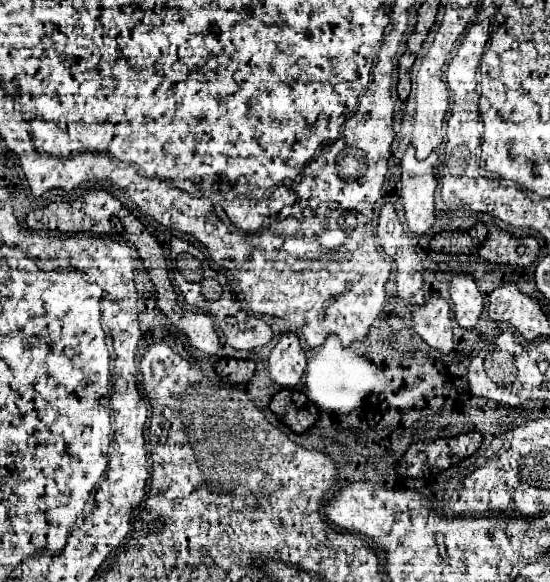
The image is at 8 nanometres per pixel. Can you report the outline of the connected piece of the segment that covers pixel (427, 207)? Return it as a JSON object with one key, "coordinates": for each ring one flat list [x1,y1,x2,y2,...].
{"coordinates":[[414,154,402,158,402,202,406,222,410,230,424,236,434,224,434,188,436,188,436,166,438,154,430,154,426,160,418,160]]}

